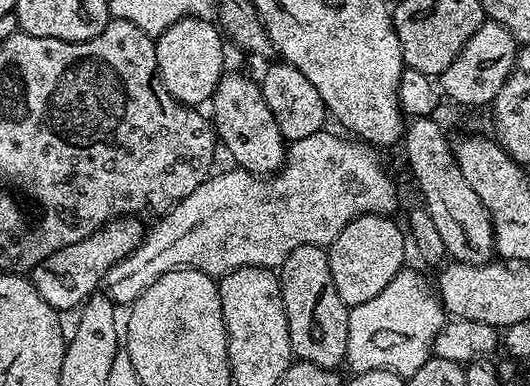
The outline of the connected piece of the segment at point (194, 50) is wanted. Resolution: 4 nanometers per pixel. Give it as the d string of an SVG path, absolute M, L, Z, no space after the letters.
M182 19L169 25L169 29L157 36L155 52L159 76L167 92L177 102L203 105L210 100L217 89L219 79L225 73L223 43L225 44L224 36L211 19Z

